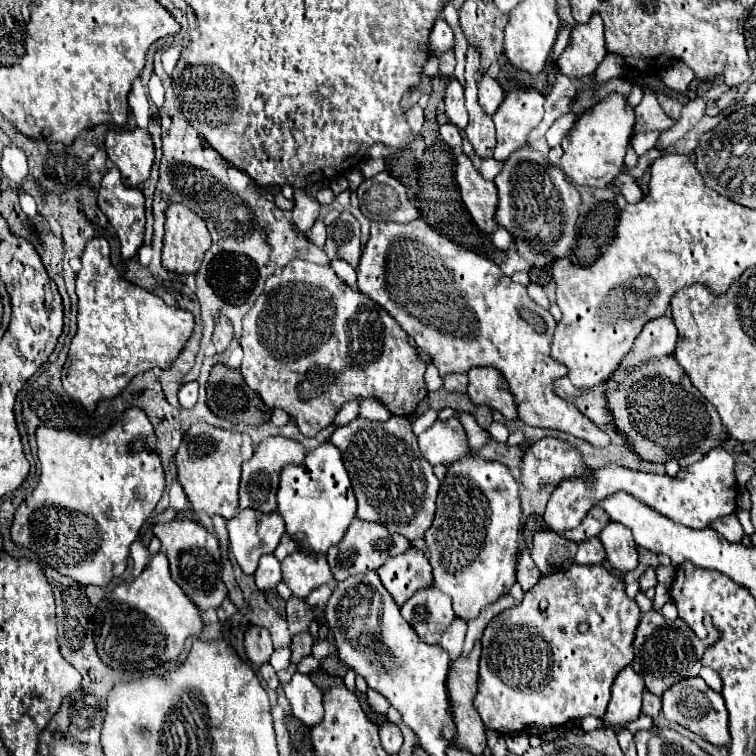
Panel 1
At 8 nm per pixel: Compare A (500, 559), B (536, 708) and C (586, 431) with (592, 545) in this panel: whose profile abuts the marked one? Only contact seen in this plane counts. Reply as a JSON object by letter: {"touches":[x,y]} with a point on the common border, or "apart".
{"A":"apart","B":{"touches":[587,564]},"C":"apart"}

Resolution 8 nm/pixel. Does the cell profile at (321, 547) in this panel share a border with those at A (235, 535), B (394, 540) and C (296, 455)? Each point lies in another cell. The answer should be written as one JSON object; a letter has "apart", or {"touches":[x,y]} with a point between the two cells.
{"A":{"touches":[282,518]},"B":{"touches":[343,536]},"C":{"touches":[280,475]}}

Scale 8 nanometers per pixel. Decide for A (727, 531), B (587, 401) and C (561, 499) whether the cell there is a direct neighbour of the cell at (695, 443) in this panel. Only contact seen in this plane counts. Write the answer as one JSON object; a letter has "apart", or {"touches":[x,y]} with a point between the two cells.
{"A":"apart","B":{"touches":[614,418]},"C":{"touches":[712,448]}}

